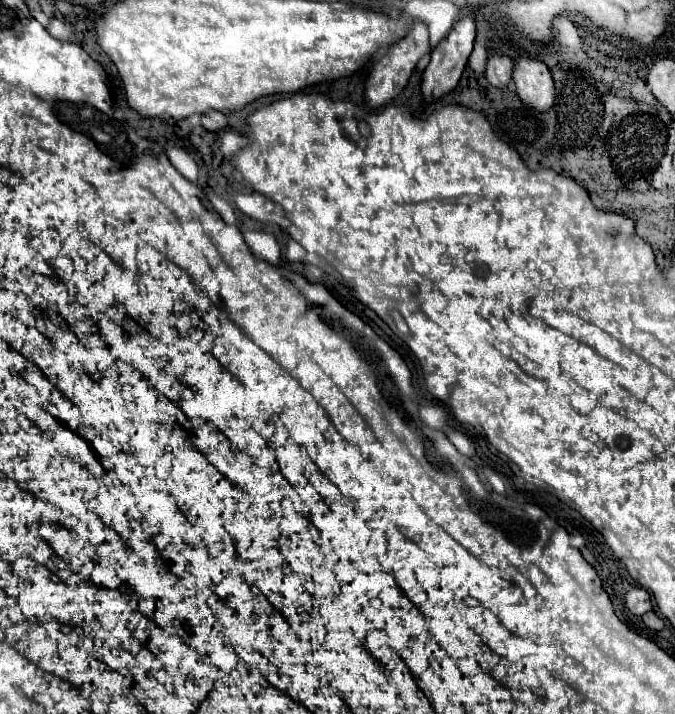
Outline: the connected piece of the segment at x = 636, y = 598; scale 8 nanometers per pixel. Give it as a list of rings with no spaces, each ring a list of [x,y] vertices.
[[[634,586],[626,592],[626,606],[634,616],[642,616],[642,614],[652,610],[652,602],[650,602],[648,592],[644,588],[638,588],[638,586]]]

